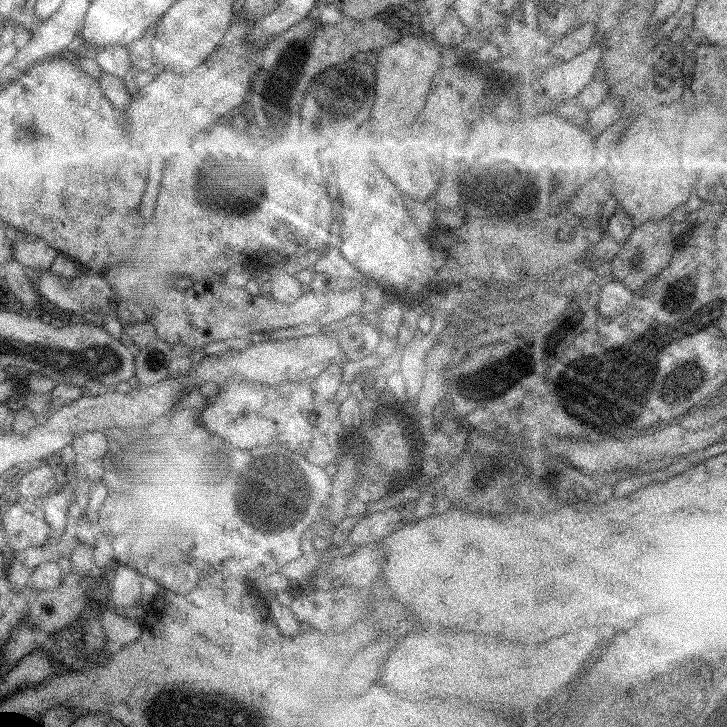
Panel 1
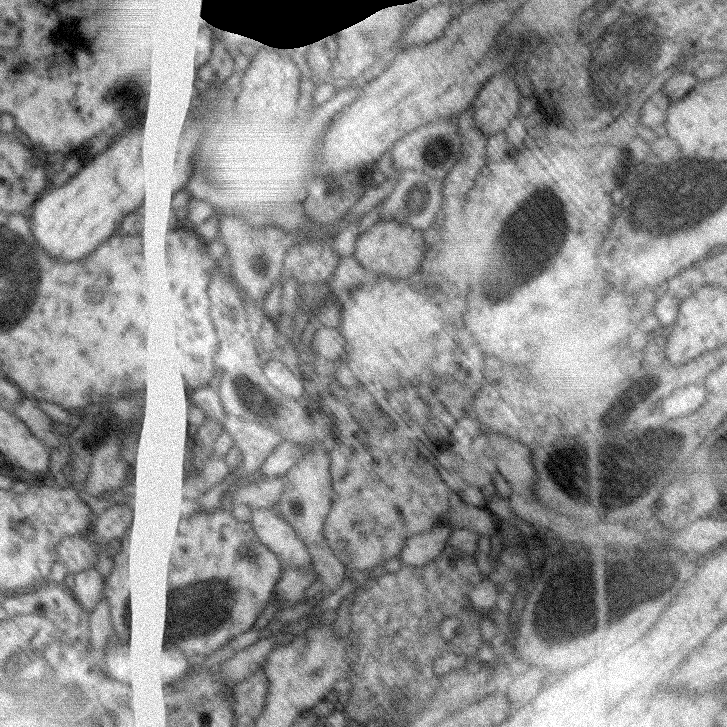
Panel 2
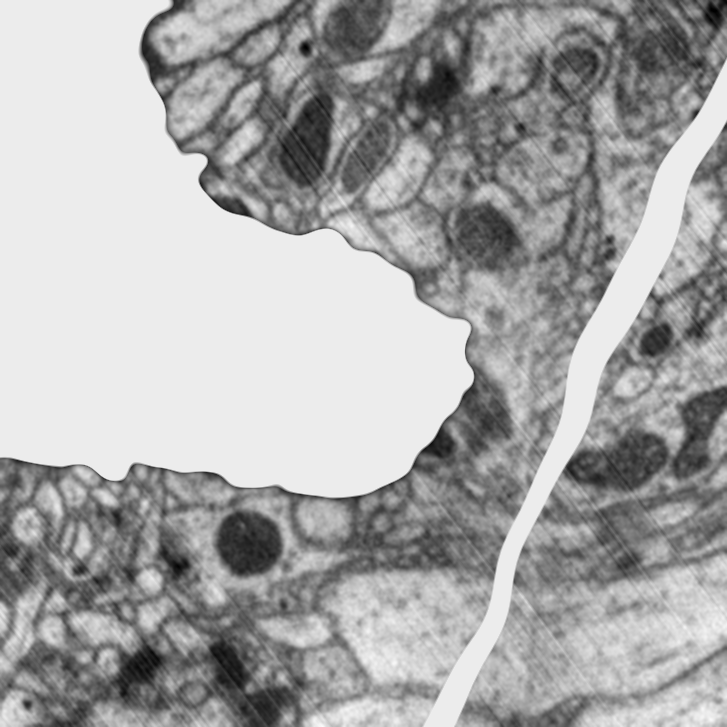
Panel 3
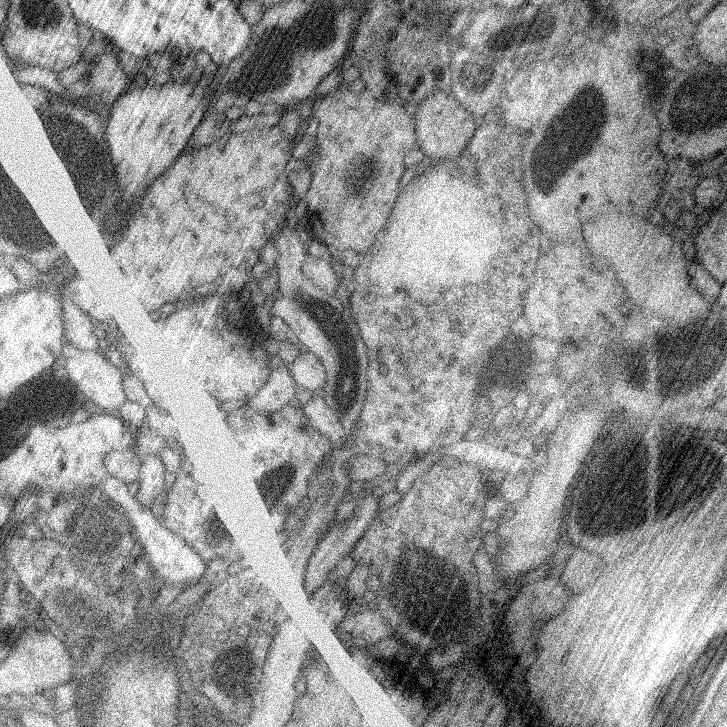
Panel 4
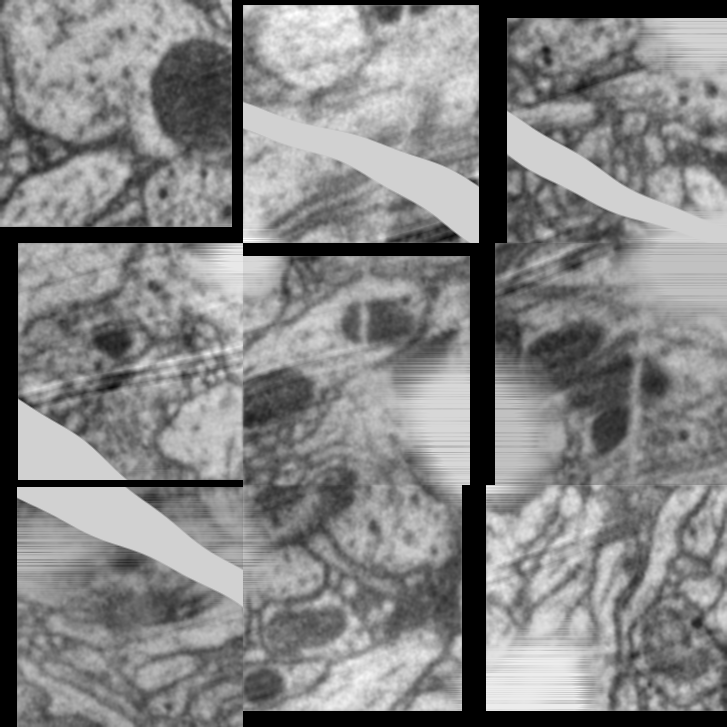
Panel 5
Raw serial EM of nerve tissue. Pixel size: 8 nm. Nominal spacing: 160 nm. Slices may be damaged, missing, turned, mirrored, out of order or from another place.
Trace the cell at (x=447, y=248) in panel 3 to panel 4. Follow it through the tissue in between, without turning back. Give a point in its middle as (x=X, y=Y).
(x=443, y=129)

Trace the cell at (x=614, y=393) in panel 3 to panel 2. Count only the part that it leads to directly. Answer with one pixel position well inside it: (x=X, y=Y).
(x=686, y=401)

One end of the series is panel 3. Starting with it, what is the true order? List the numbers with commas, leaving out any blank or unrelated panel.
3, 1, 5, 2, 4

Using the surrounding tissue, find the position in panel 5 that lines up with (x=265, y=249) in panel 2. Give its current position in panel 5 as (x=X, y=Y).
(x=422, y=597)

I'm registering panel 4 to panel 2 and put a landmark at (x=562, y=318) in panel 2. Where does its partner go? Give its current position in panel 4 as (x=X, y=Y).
(x=607, y=213)

